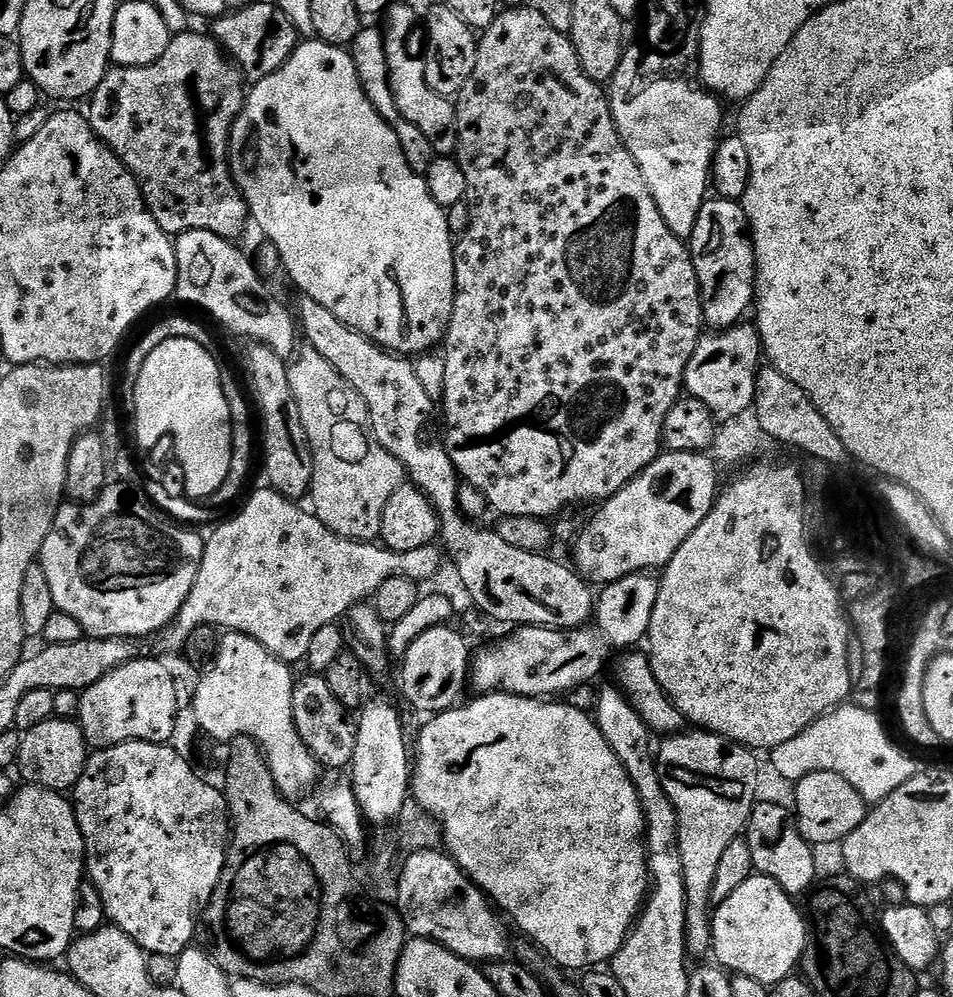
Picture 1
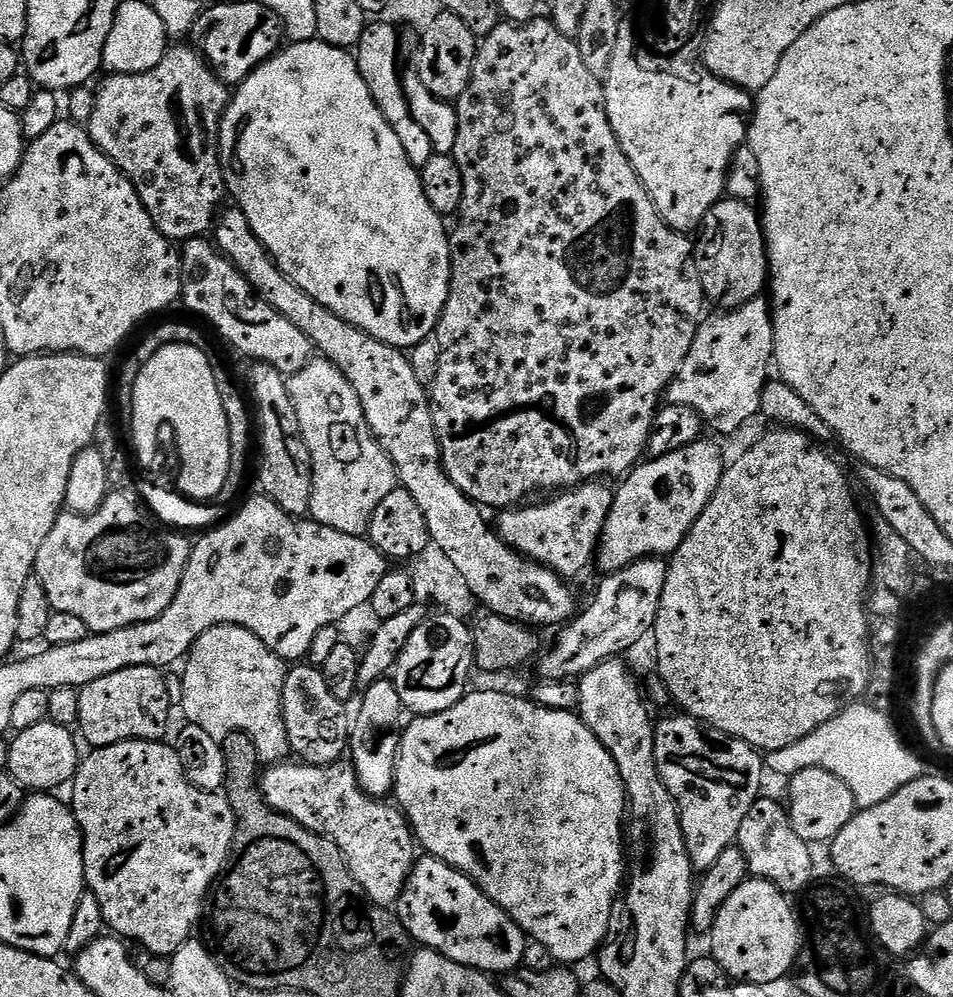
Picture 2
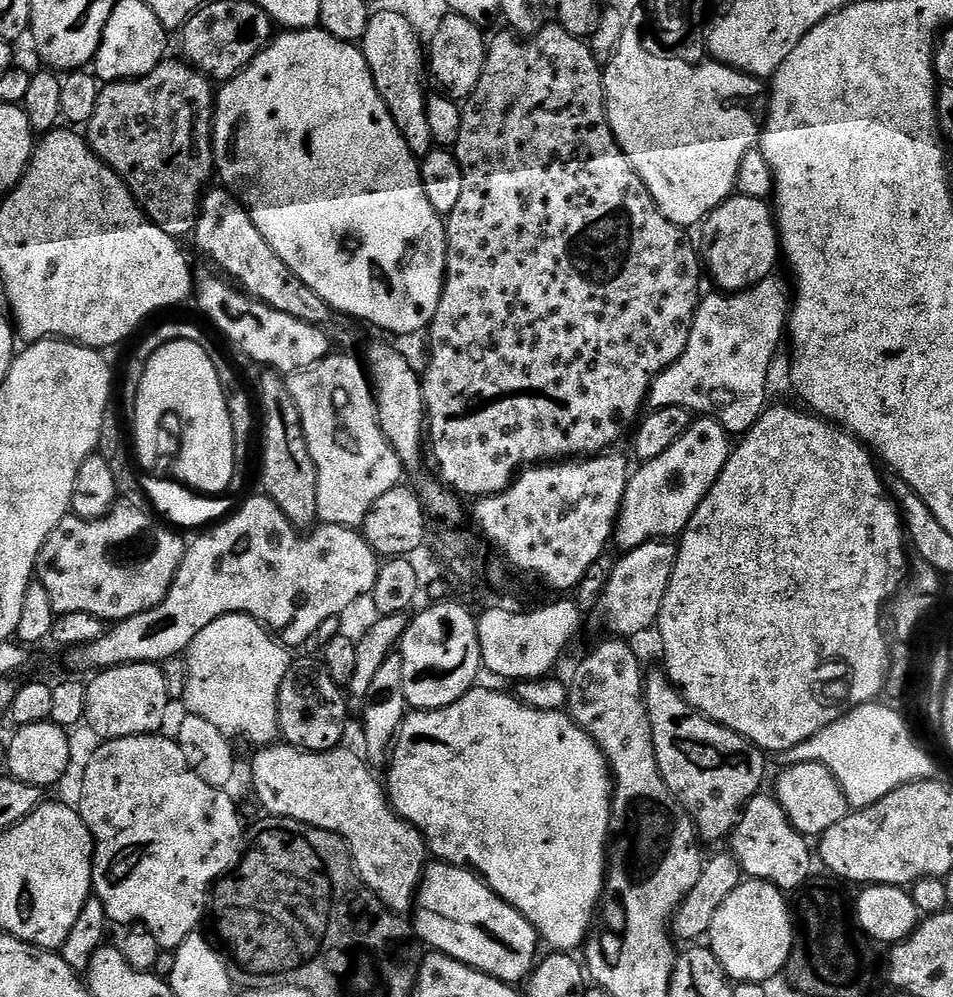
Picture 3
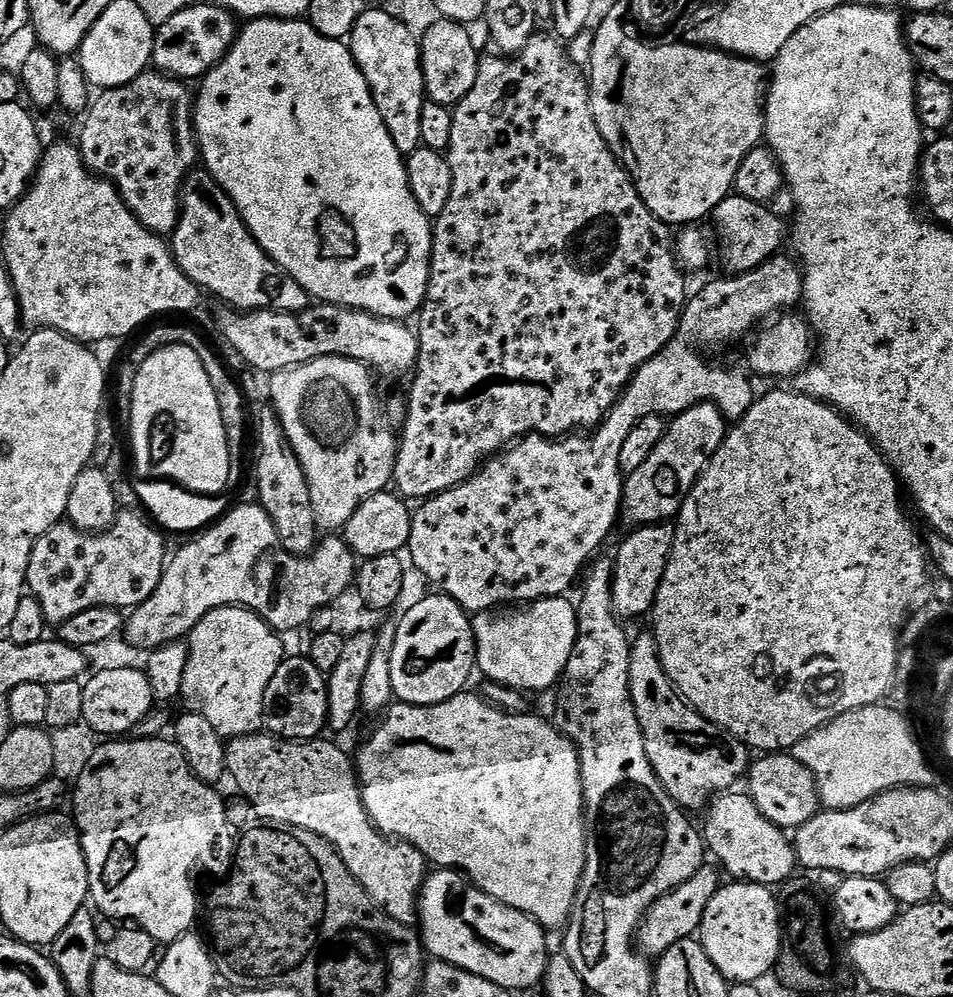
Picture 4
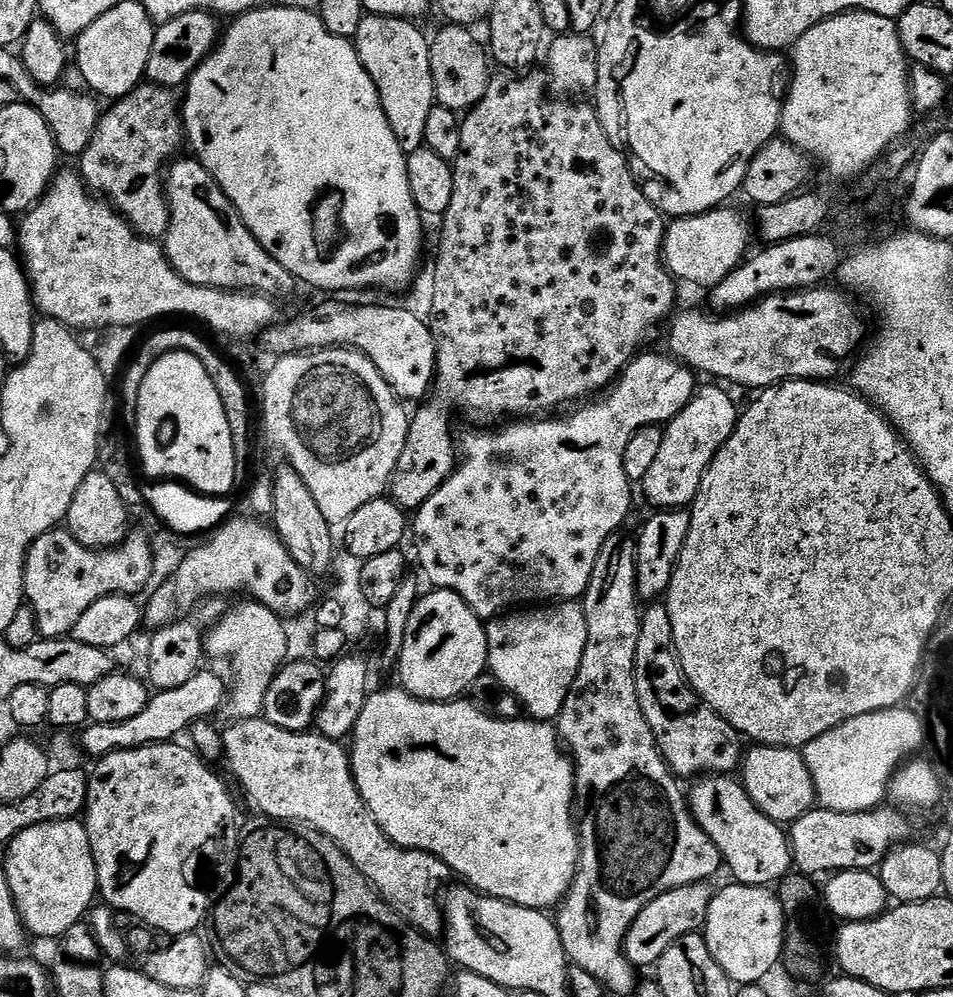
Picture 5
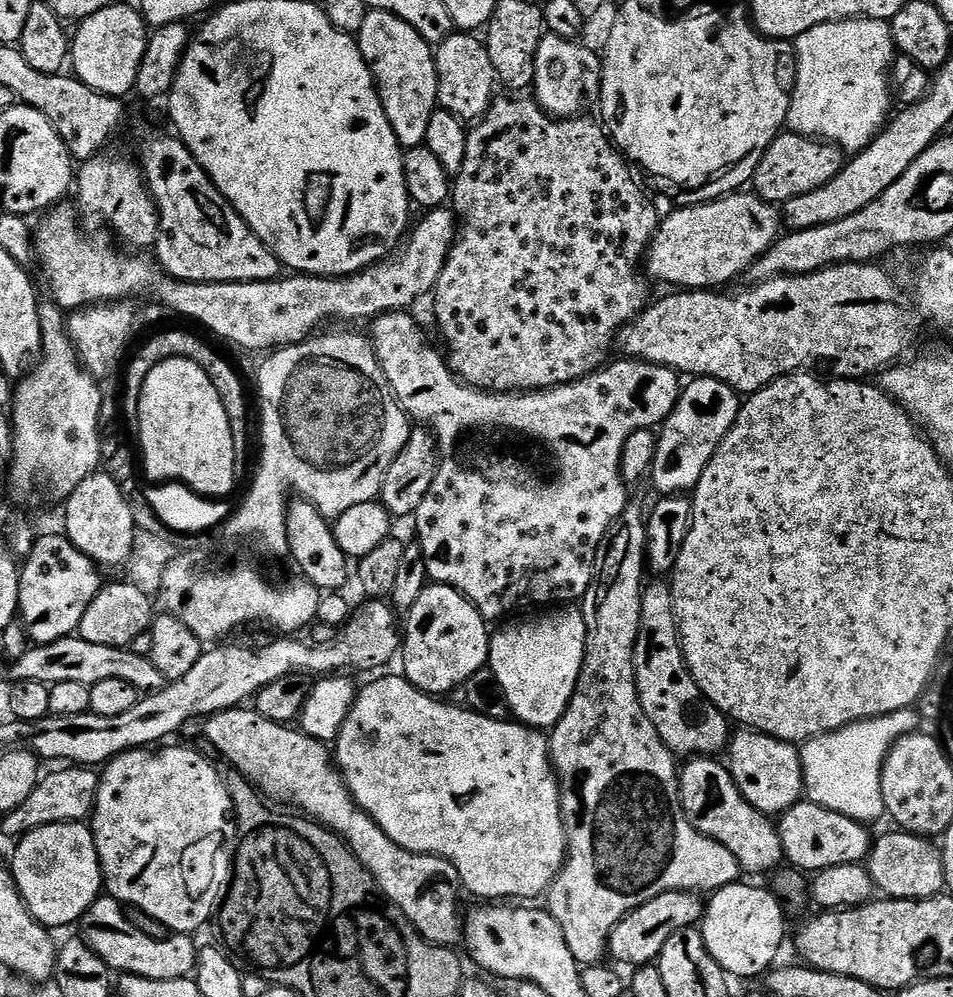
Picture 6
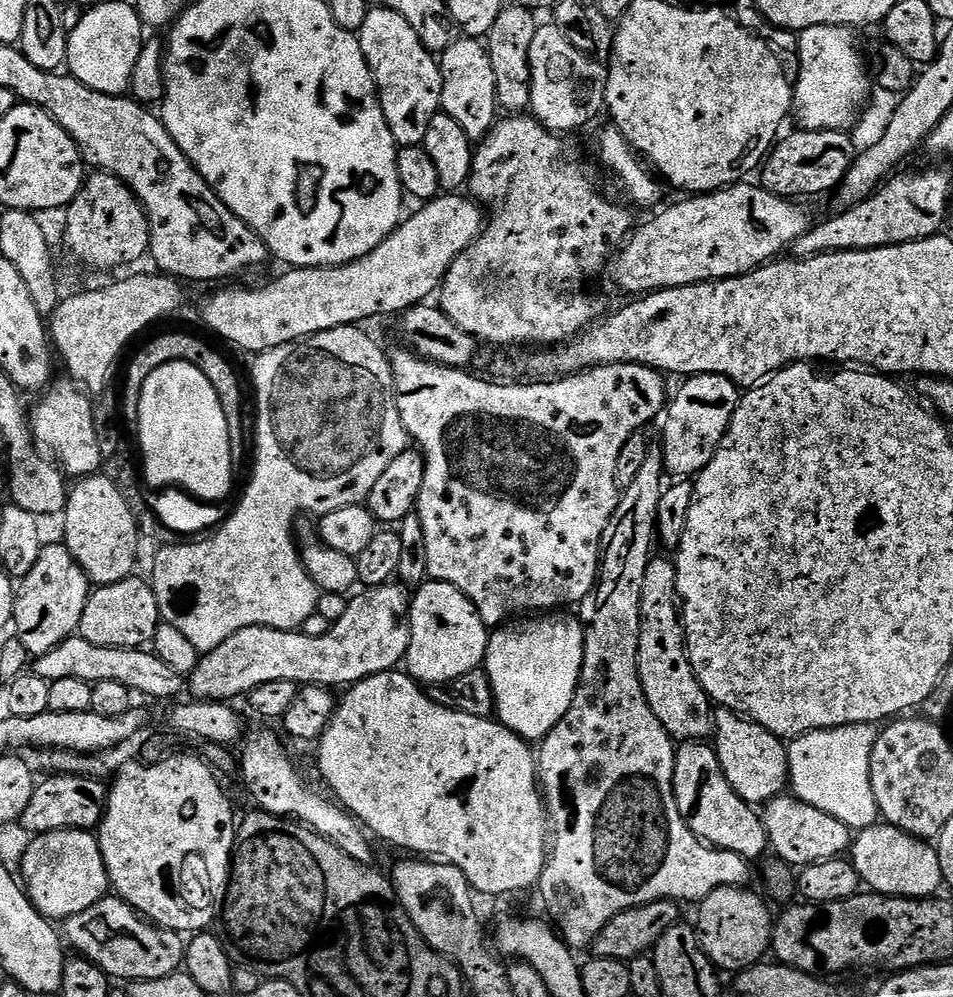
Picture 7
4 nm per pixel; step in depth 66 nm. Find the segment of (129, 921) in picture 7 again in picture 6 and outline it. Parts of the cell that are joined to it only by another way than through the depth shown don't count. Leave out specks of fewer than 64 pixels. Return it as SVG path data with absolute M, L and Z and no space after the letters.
M104 894L92 903L78 922L79 935L88 943L90 950L106 962L113 973L154 978L155 980L182 980L191 977L196 970L198 944L188 934L168 934L165 940L155 940L136 924L124 917L125 909L120 901Z

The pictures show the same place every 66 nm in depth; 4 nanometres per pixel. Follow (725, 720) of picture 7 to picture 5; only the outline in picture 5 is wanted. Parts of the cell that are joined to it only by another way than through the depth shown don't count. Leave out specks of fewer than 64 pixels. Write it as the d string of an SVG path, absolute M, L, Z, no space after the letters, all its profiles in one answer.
M752 746L742 761L742 783L750 798L771 820L781 826L791 825L810 811L817 803L816 787L803 755L795 748Z

